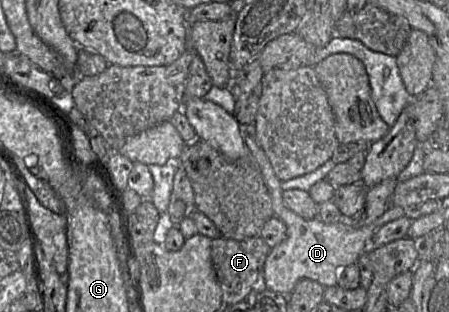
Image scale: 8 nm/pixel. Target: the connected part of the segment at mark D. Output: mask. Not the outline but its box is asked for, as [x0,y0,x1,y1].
[239,124,406,296]

